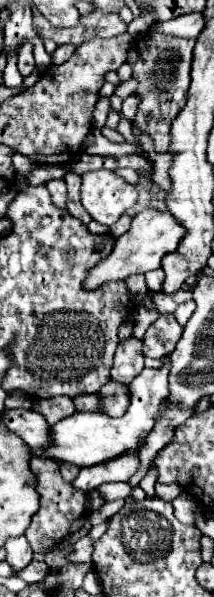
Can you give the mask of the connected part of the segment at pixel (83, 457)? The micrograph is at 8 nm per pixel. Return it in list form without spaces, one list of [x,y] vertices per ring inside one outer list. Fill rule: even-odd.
[[[163,359],[161,369],[145,367],[129,383],[129,391],[131,391],[133,399],[131,399],[131,405],[129,405],[129,409],[123,417],[111,419],[111,417],[97,415],[97,413],[75,413],[69,419],[63,419],[57,425],[53,425],[53,429],[51,429],[53,445],[45,451],[33,451],[33,455],[57,459],[57,461],[61,459],[61,461],[67,461],[67,463],[75,463],[79,467],[91,467],[91,465],[105,463],[107,459],[117,459],[117,455],[125,455],[125,453],[137,449],[141,445],[141,441],[153,429],[159,407],[161,407],[161,403],[165,401],[165,397],[169,393],[167,375],[169,375],[167,359]]]

